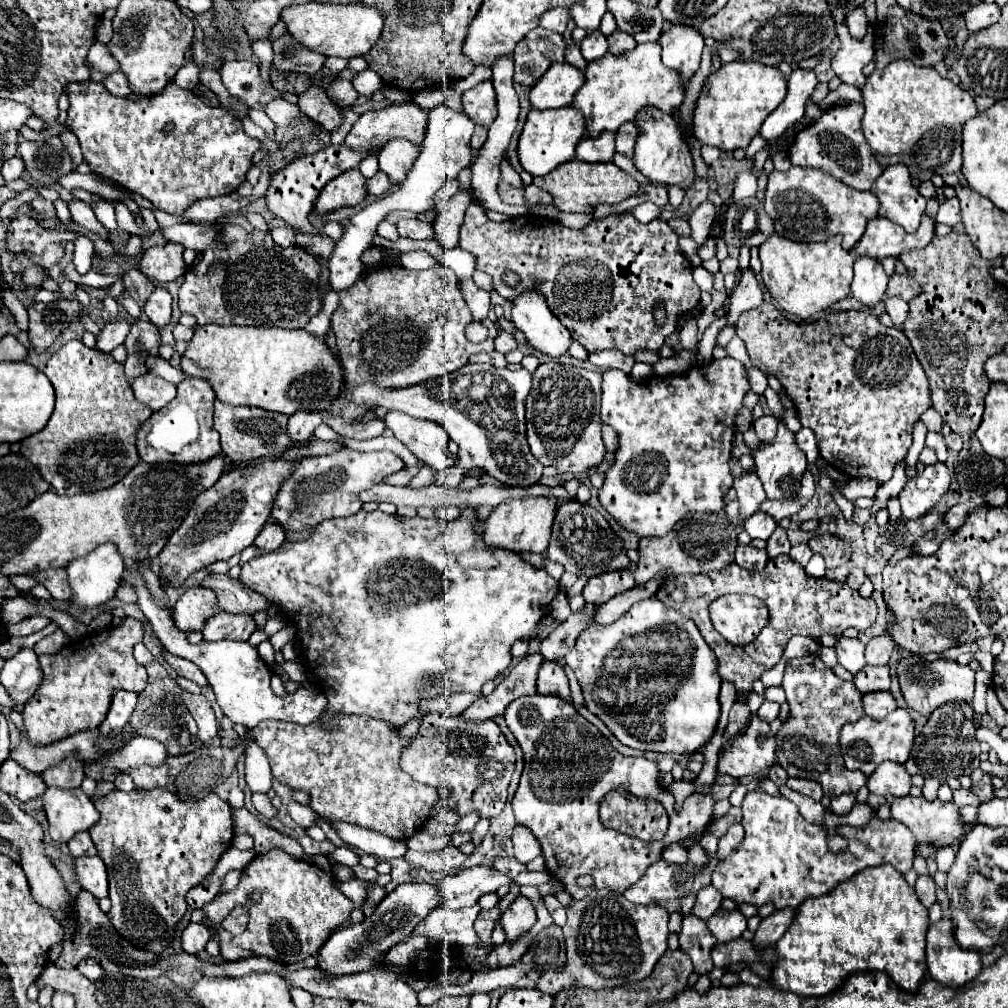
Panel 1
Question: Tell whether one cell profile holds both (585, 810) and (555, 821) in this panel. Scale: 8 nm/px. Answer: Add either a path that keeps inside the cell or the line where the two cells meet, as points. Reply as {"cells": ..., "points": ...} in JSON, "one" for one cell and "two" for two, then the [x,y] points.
{"cells":"one","points":[[561,814]]}

